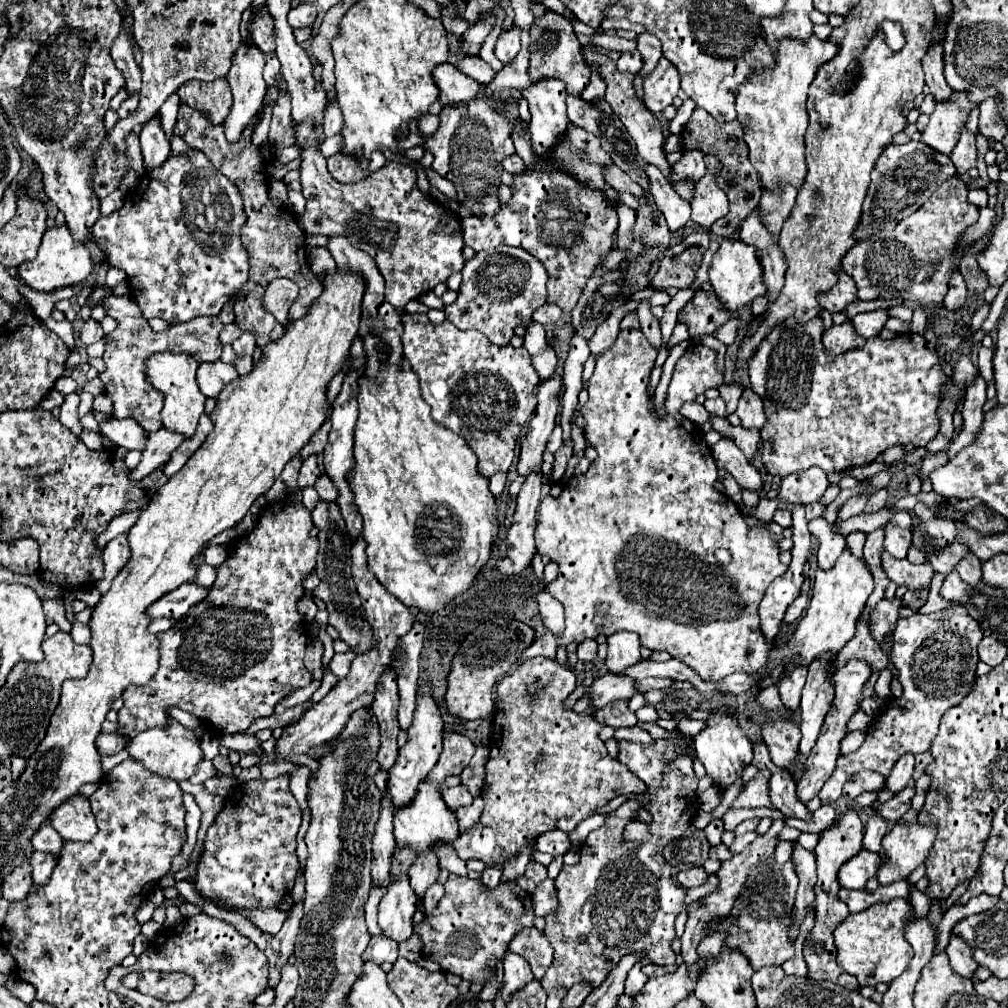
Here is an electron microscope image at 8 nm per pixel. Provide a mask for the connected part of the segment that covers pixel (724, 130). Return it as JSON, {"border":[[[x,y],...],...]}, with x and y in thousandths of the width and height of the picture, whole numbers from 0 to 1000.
{"border":[[[694,106],[688,108],[683,124],[679,126],[677,130],[677,142],[679,142],[679,148],[694,148],[696,152],[706,152],[710,154],[716,162],[718,162],[718,170],[714,176],[712,176],[712,184],[720,189],[722,197],[724,197],[724,209],[718,217],[710,219],[706,225],[704,225],[704,231],[712,233],[712,235],[724,235],[732,225],[734,221],[748,209],[752,207],[752,201],[754,201],[754,191],[756,191],[756,182],[754,182],[754,176],[752,172],[748,172],[746,168],[746,162],[742,160],[742,144],[738,142],[736,138],[736,126],[732,120],[724,120],[724,122],[712,122],[708,116],[704,116],[702,112],[696,112]]]}

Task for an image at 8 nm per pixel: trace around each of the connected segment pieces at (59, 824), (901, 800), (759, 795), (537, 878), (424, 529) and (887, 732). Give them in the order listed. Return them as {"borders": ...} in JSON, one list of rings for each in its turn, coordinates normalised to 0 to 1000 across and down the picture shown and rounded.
{"borders":[[[[79,787],[60,799],[60,803],[56,803],[50,813],[50,818],[65,834],[91,834],[97,824],[95,813],[89,805],[89,797]]],[[[907,773],[901,777],[901,781],[897,783],[897,785],[893,785],[893,787],[889,787],[883,795],[879,795],[879,797],[867,797],[865,801],[871,805],[871,807],[875,807],[875,811],[877,813],[881,813],[881,814],[889,814],[889,813],[893,813],[903,801],[905,801],[905,791],[907,791]]],[[[756,763],[730,791],[726,801],[766,801],[766,795],[762,795],[762,763]]],[[[526,854],[526,858],[522,860],[522,866],[520,866],[524,872],[528,872],[532,878],[536,878],[536,874],[540,874],[544,870],[544,862],[532,854]]],[[[401,356],[401,362],[379,362],[375,374],[357,374],[355,378],[357,414],[351,430],[353,461],[345,471],[355,507],[361,517],[361,535],[365,539],[365,564],[371,572],[401,600],[421,608],[433,608],[458,590],[476,564],[486,557],[488,543],[494,537],[496,519],[492,515],[492,495],[484,485],[484,475],[474,467],[474,453],[464,439],[435,422],[427,414],[425,400],[417,394],[413,370]]],[[[954,600],[923,610],[907,608],[903,612],[895,612],[889,618],[889,638],[883,654],[891,666],[891,676],[897,684],[895,691],[879,695],[877,707],[865,713],[859,735],[851,745],[831,751],[825,771],[812,787],[815,797],[827,797],[835,789],[835,781],[845,767],[861,763],[881,771],[887,755],[891,755],[897,747],[911,749],[923,745],[935,709],[944,703],[944,699],[950,699],[966,682],[968,660],[972,656],[970,640],[974,632],[976,630],[972,620],[968,620],[968,616]]]]}

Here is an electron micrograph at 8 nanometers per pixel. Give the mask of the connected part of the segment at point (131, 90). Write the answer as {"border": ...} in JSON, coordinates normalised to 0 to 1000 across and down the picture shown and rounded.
{"border":[[[119,31],[119,35],[115,37],[113,45],[111,45],[111,59],[115,63],[115,66],[123,72],[125,76],[125,90],[127,94],[135,94],[139,92],[139,66],[133,61],[133,53],[131,53],[131,45],[125,37],[123,31]]]}

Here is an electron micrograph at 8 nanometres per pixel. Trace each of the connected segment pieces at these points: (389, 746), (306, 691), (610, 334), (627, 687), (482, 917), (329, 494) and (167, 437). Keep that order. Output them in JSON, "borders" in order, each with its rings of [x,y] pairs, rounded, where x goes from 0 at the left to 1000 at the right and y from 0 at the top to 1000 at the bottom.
{"borders":[[[[383,662],[377,678],[375,678],[375,686],[369,697],[369,707],[375,711],[377,715],[377,729],[379,729],[379,739],[377,739],[377,747],[375,747],[375,755],[379,759],[379,763],[387,763],[393,755],[395,749],[395,741],[393,741],[393,731],[397,727],[397,719],[395,719],[395,680],[393,680],[393,672],[387,666],[389,662]]],[[[312,674],[308,680],[304,680],[304,682],[300,682],[300,684],[290,686],[290,689],[288,689],[288,691],[284,691],[278,699],[274,699],[272,707],[282,707],[284,703],[288,703],[288,701],[292,701],[292,699],[300,699],[302,695],[306,695],[306,693],[310,691],[310,688],[312,688],[315,682],[317,682],[317,676],[313,676],[313,674]]],[[[625,299],[625,301],[615,303],[615,305],[609,307],[609,309],[603,313],[603,316],[591,326],[591,330],[589,330],[587,336],[583,338],[589,356],[593,356],[595,350],[599,350],[599,346],[603,346],[603,344],[609,342],[609,338],[613,336],[613,330],[615,330],[615,318],[617,318],[617,314],[619,314],[623,309],[631,309],[631,305],[633,305],[633,299]]],[[[601,668],[589,676],[587,684],[583,686],[583,691],[587,691],[589,701],[597,703],[599,699],[613,695],[613,693],[625,695],[631,688],[633,688],[633,684],[631,684],[631,676],[627,672]]],[[[446,868],[440,880],[442,886],[435,900],[411,920],[421,936],[419,947],[438,957],[442,965],[456,967],[466,975],[478,975],[476,989],[490,993],[496,983],[492,969],[494,955],[500,951],[500,945],[504,945],[506,934],[518,922],[530,920],[528,890],[512,876],[496,876],[490,884],[484,884],[476,874],[454,868]]],[[[319,469],[315,473],[313,487],[315,487],[317,495],[321,495],[321,497],[333,497],[333,493],[335,493],[335,487],[331,485],[331,481],[329,481],[329,477],[327,477],[327,473],[323,469]]],[[[161,424],[159,428],[155,428],[155,430],[151,430],[151,432],[147,434],[145,447],[141,449],[139,461],[129,469],[129,477],[131,477],[131,479],[137,479],[139,475],[147,473],[151,467],[159,465],[159,463],[167,457],[167,453],[171,451],[171,447],[173,447],[175,443],[179,443],[181,438],[183,438],[181,432],[171,430],[171,428],[163,426],[163,424]]]]}

